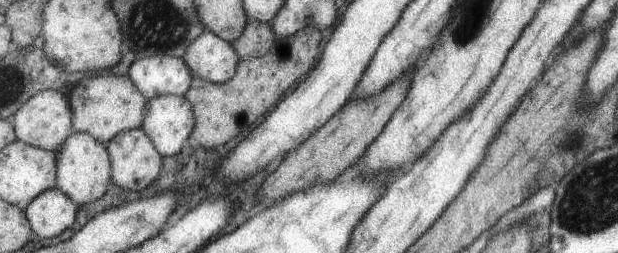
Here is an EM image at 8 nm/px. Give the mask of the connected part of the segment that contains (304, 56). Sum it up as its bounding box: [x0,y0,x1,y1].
[186,26,322,149]

